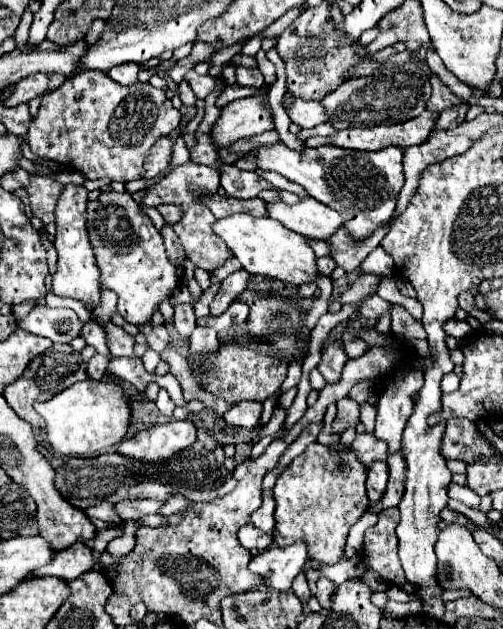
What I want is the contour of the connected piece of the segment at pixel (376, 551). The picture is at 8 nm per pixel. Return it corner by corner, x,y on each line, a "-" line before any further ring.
396,508
380,512
378,522
364,536
364,564
390,584
404,582
404,570
398,562
398,538
394,532
398,522
400,512

